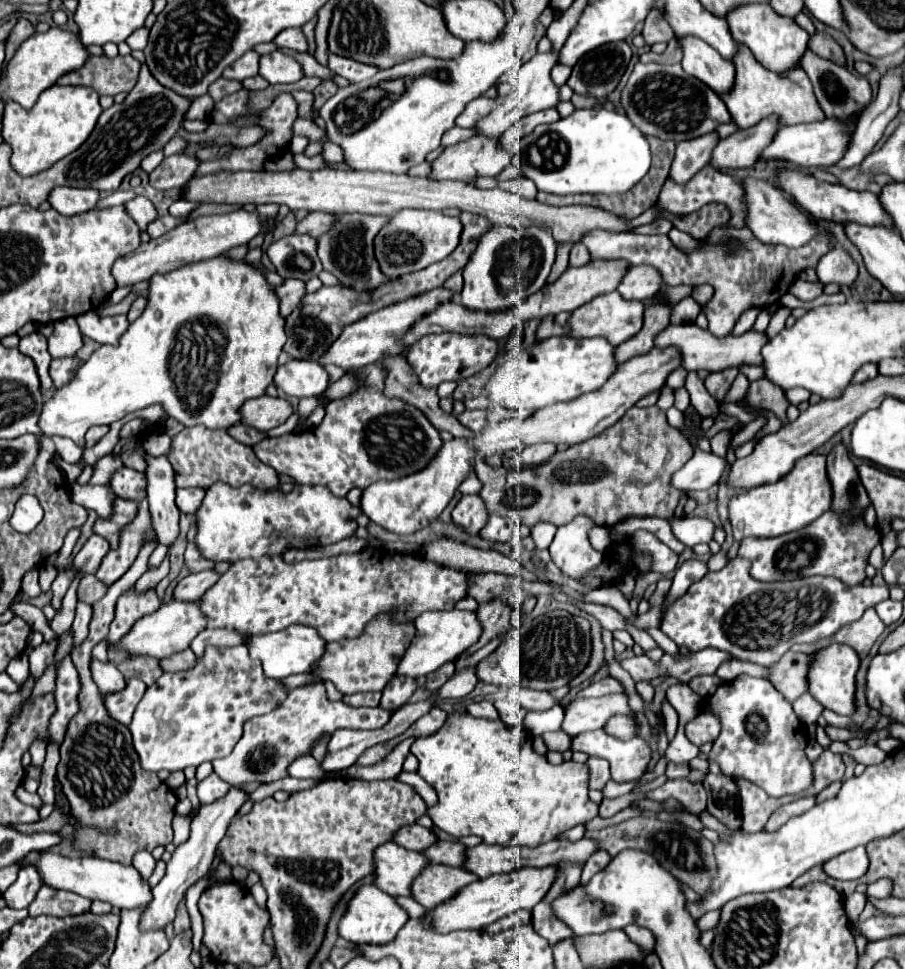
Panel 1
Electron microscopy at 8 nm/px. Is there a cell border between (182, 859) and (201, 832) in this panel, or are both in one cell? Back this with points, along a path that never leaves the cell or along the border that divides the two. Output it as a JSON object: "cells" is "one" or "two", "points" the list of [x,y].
{"cells":"one","points":[[192,846]]}

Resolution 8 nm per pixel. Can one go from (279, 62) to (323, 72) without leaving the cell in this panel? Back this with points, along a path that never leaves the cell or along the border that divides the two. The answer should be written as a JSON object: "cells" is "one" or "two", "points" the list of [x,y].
{"cells":"two","points":[[278,51],[282,51],[283,53],[288,53],[289,55],[292,55],[302,65],[305,77]]}

